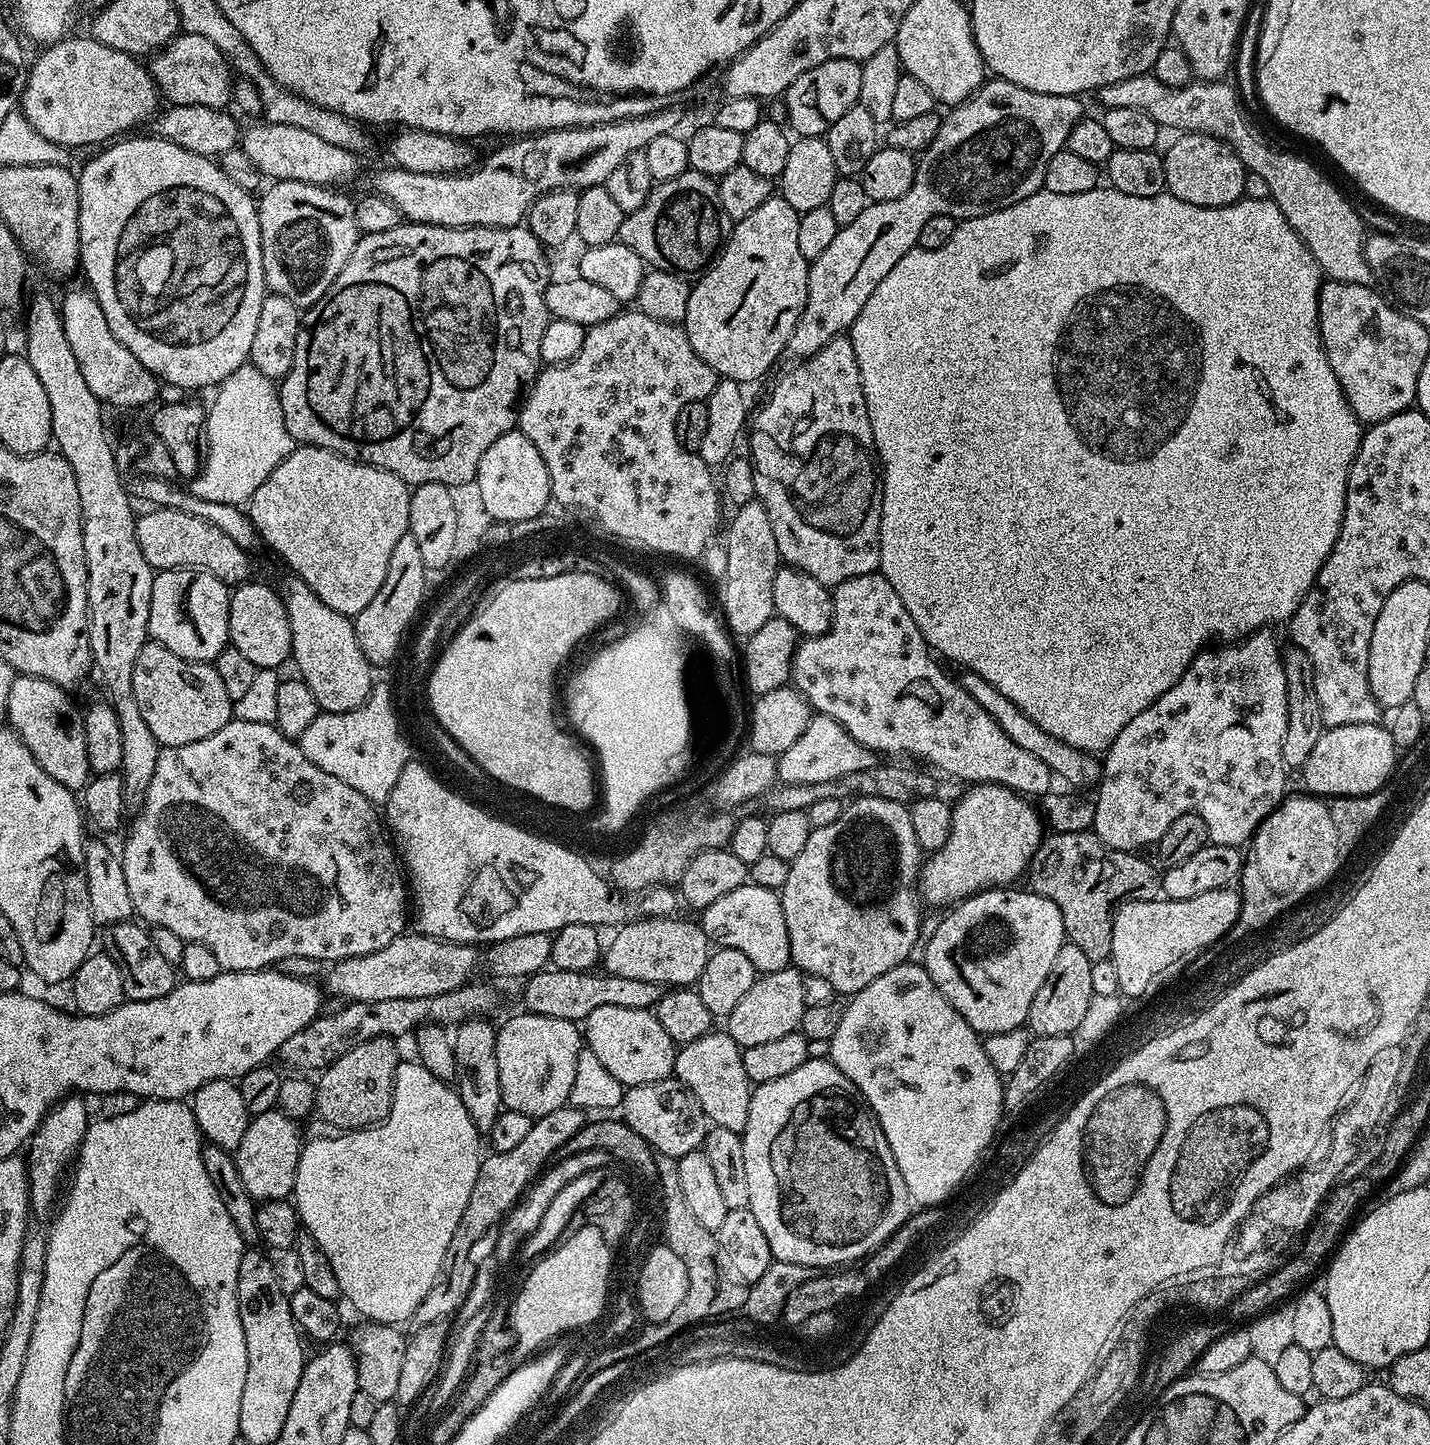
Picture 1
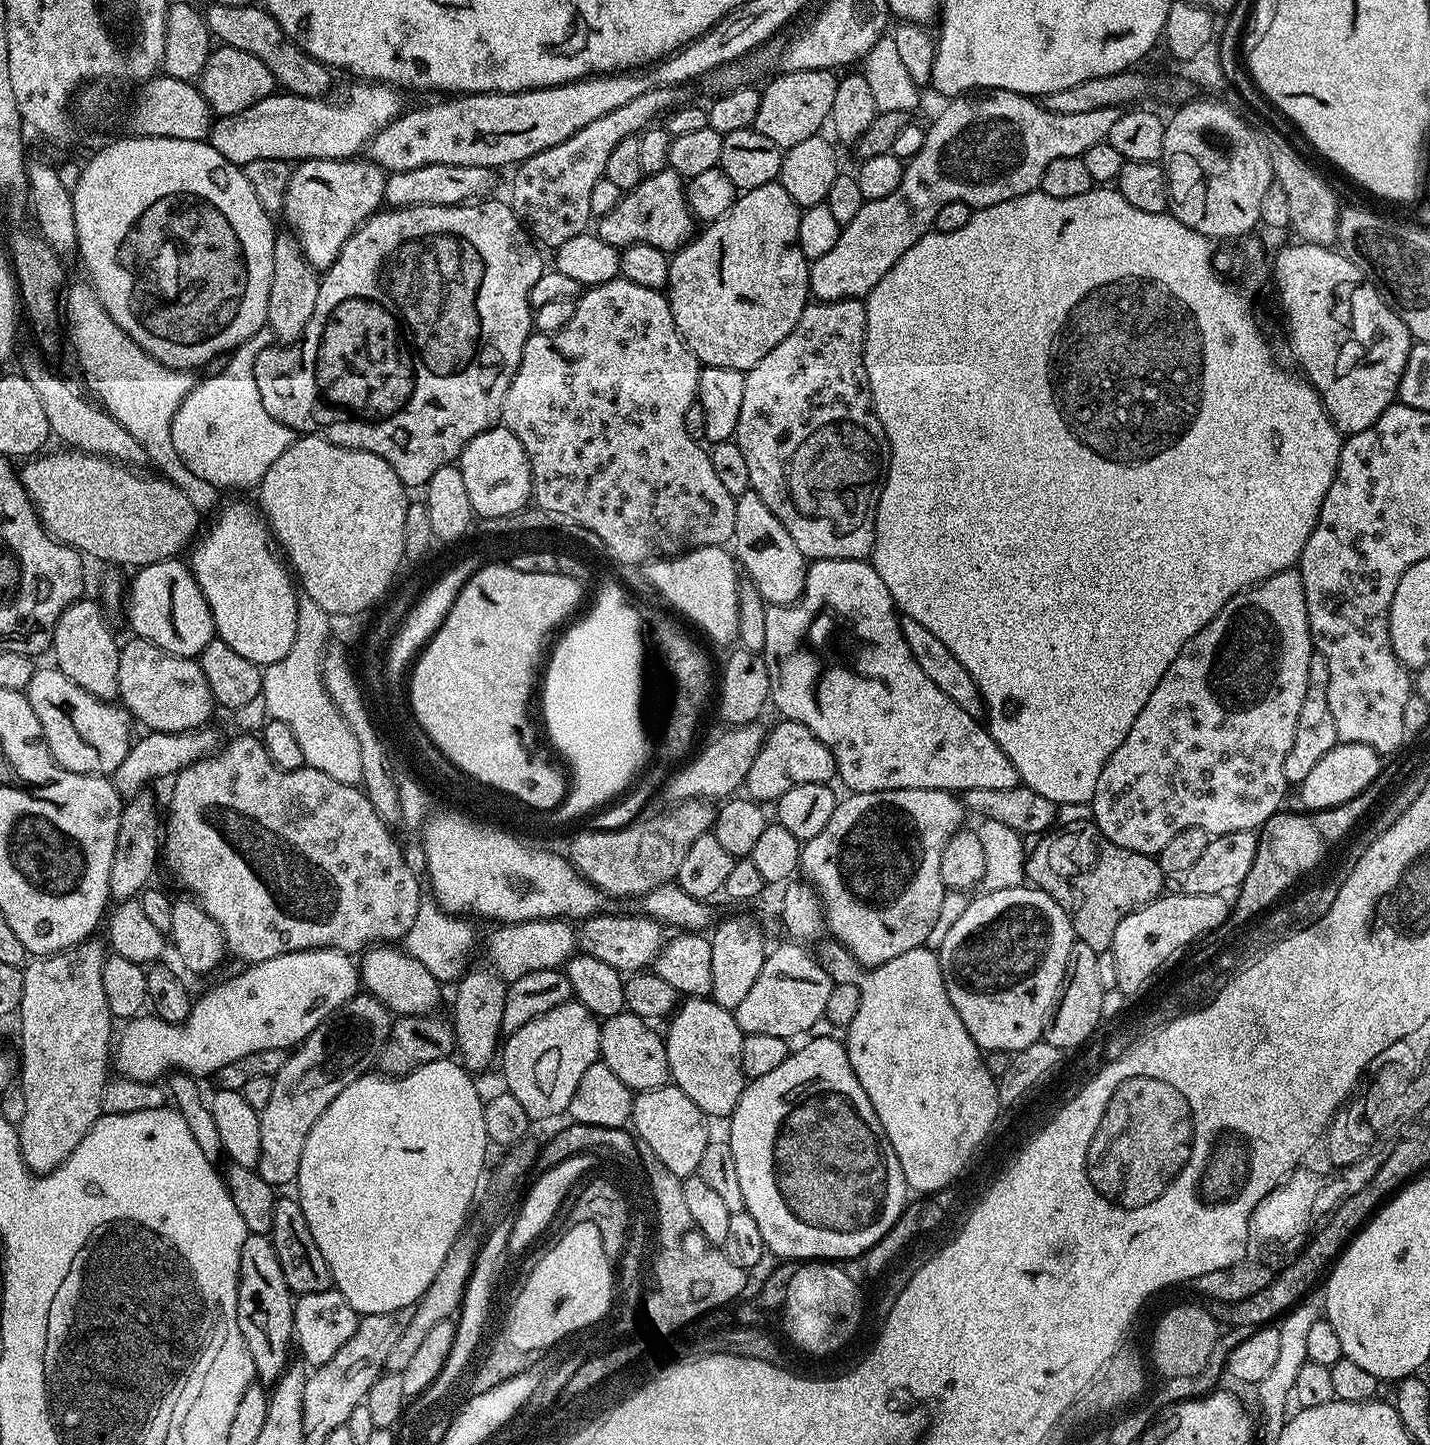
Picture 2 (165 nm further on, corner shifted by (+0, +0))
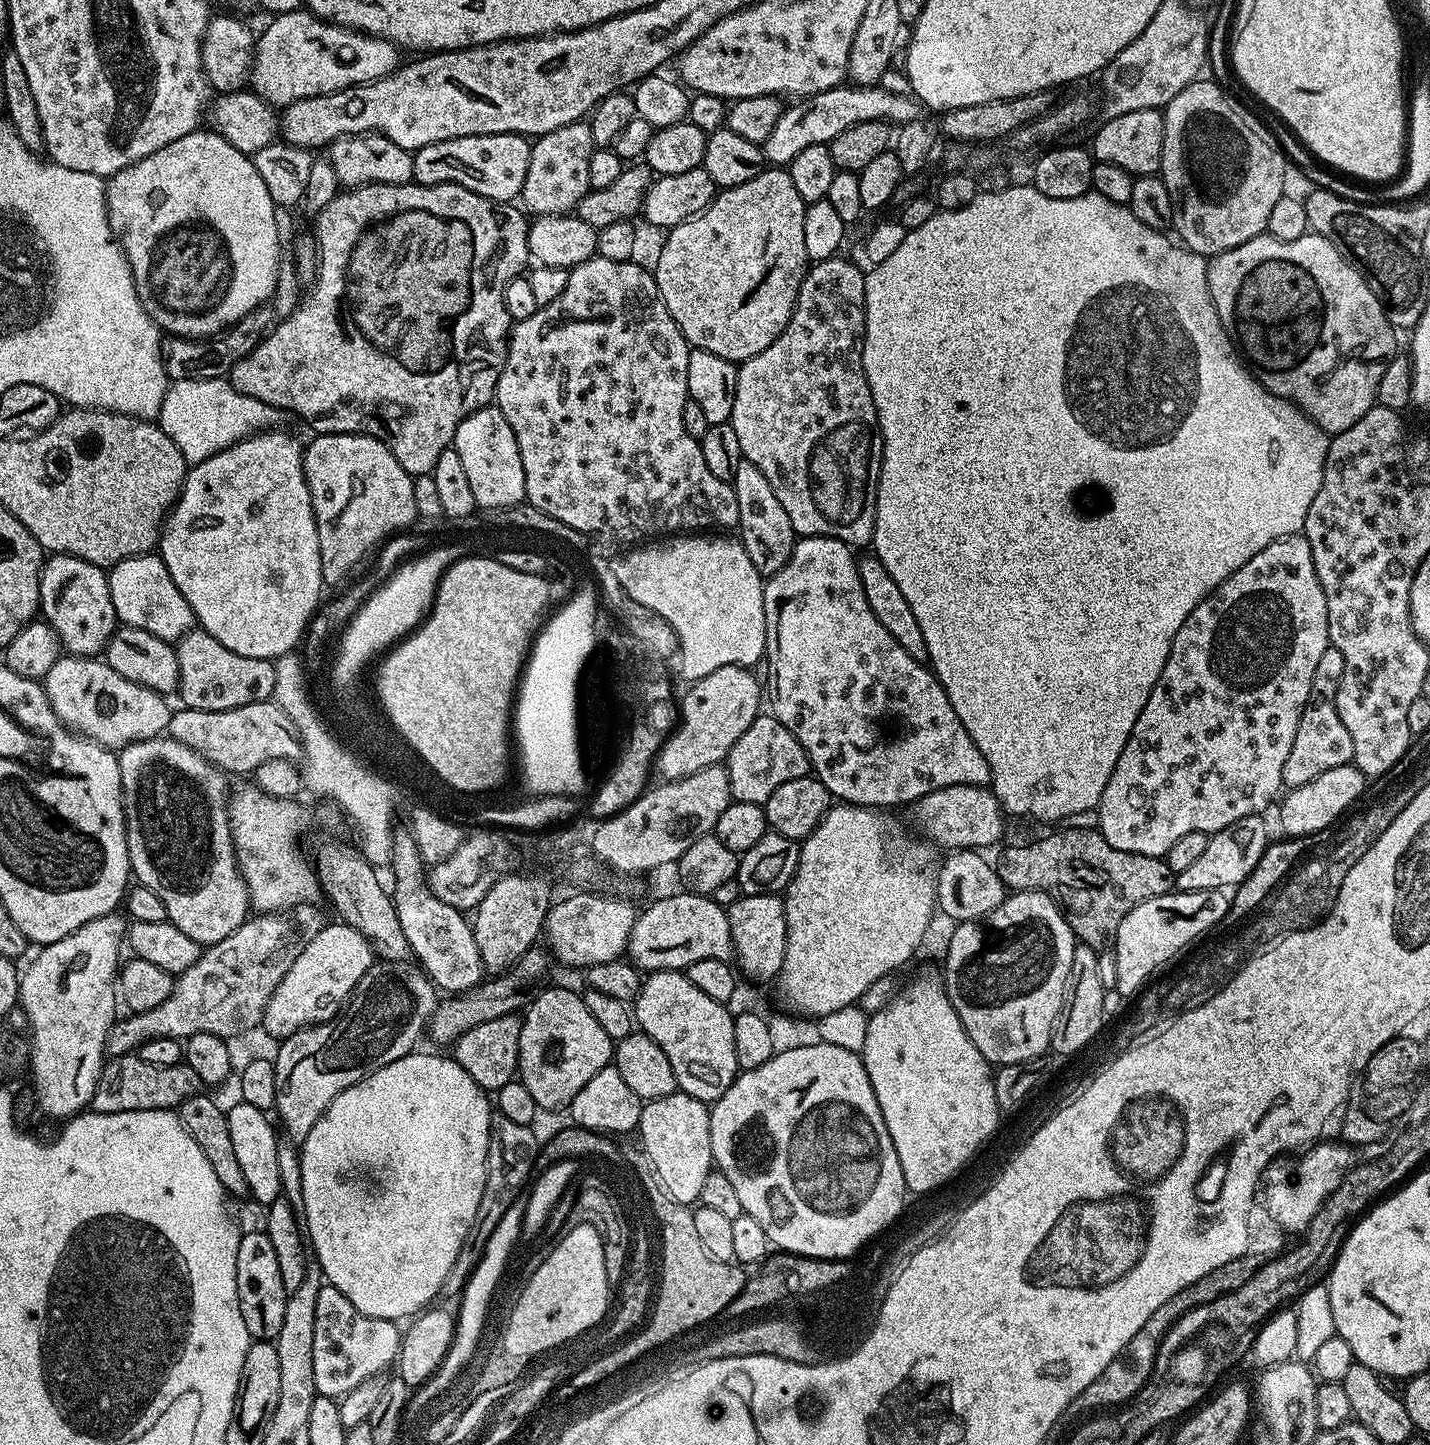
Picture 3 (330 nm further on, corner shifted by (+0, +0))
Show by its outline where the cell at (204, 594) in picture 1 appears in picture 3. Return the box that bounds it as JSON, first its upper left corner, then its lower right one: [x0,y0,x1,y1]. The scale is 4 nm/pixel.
[108,554,196,642]

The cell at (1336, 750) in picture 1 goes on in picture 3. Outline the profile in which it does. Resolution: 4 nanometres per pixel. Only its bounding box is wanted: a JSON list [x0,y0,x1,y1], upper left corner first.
[1279,764,1366,838]

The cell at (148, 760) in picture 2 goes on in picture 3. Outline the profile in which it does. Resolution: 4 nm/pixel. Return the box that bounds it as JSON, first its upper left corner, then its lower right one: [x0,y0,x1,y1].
[167,700,302,774]

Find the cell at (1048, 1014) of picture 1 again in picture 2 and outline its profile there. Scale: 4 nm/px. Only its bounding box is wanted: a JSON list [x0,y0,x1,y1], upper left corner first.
[1042,941,1105,1048]

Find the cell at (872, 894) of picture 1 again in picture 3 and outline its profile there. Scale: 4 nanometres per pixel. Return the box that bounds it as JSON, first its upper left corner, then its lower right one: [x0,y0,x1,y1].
[914,784,1006,850]

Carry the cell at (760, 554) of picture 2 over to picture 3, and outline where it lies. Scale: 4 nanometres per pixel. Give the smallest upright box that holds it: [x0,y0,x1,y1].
[730,460,798,578]

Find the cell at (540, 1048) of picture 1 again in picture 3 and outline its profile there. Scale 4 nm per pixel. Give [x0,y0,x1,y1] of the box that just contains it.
[518,988,614,1109]

